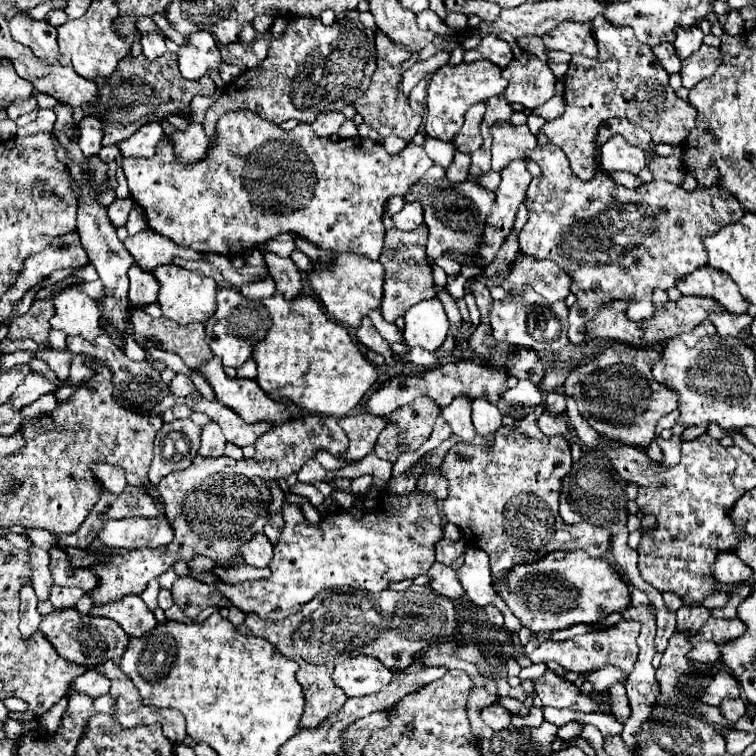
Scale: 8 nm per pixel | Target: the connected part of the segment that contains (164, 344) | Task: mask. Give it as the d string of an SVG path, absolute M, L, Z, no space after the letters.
M132 307L132 325L134 339L144 351L152 347L172 351L180 355L190 369L200 367L200 363L212 355L204 341L206 329L200 323L192 323L192 327L180 327L164 317L152 319L140 307Z

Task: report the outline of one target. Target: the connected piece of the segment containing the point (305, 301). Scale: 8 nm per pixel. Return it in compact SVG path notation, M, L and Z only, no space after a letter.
M274 293L262 299L270 313L266 337L252 347L252 359L258 365L258 385L274 397L288 399L308 411L344 417L374 387L376 367L362 355L350 333L340 323L332 323L322 305L308 293L286 299Z

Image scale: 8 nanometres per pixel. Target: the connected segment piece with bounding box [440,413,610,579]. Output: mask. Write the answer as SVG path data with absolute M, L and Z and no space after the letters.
M526 415L518 427L500 427L492 449L480 443L480 437L472 443L456 443L442 463L440 475L450 483L448 497L442 503L446 519L460 527L462 539L468 547L482 549L490 555L492 577L504 575L516 563L532 563L552 551L586 551L592 557L604 557L610 549L610 535L602 527L572 527L566 525L558 513L560 479L570 471L570 447L562 435L548 437L536 425L536 415Z

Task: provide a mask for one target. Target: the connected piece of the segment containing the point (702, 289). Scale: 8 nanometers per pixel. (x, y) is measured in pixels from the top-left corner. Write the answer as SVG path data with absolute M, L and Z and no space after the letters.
M710 265L700 267L692 275L688 275L688 279L680 281L676 287L682 295L718 299L720 303L724 303L724 307L728 307L730 313L746 313L748 311L748 303L740 295L736 283L722 271L712 269Z

